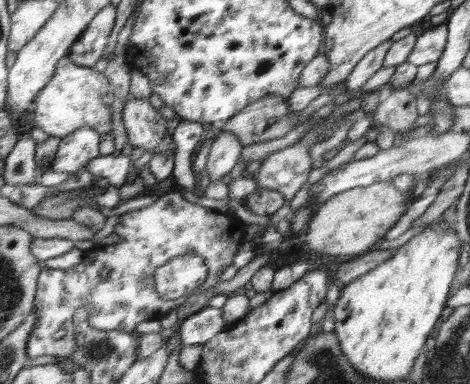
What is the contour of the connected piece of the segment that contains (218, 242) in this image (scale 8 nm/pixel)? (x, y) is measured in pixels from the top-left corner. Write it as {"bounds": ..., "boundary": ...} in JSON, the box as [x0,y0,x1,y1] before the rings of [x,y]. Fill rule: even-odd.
{"bounds":[30,192,243,363],"boundary":[[[179,192],[164,193],[153,202],[148,207],[122,215],[121,222],[111,234],[114,241],[104,244],[100,250],[85,252],[79,265],[70,269],[46,268],[41,274],[35,305],[38,325],[30,337],[30,359],[48,355],[52,359],[55,357],[56,363],[70,360],[69,354],[76,349],[77,343],[74,314],[82,306],[89,309],[88,324],[100,330],[126,331],[134,335],[138,323],[161,320],[172,310],[172,300],[165,300],[156,293],[154,277],[156,271],[173,257],[186,253],[200,255],[208,263],[206,289],[219,283],[220,271],[224,272],[231,265],[242,241],[243,222],[240,218],[194,205]],[[102,268],[111,270],[106,281],[99,277]]]}

